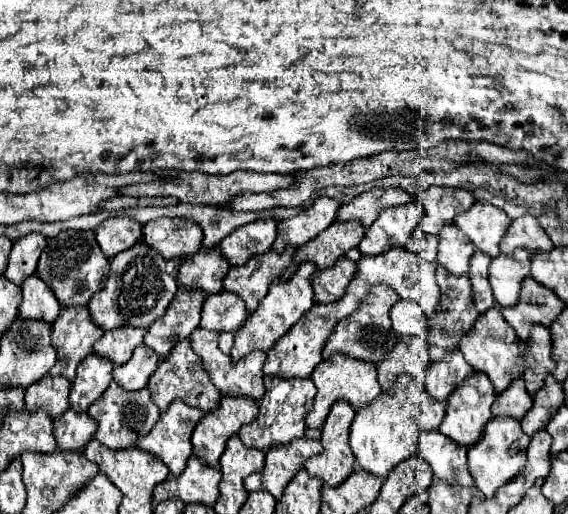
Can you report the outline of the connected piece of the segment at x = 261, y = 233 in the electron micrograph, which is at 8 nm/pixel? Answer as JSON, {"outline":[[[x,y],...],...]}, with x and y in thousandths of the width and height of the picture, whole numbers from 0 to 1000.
{"outline":[[[463,426],[463,430],[445,430],[435,434],[431,442],[421,442],[417,449],[403,453],[389,473],[393,500],[414,516],[414,512],[431,512],[445,496],[460,496],[477,484],[484,469],[484,449],[488,449],[488,430],[484,426]]]}

